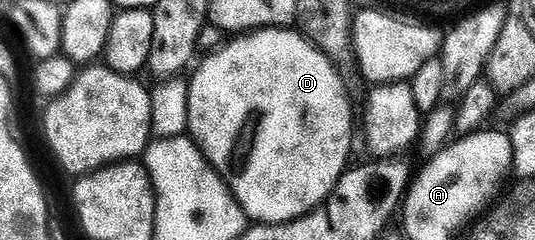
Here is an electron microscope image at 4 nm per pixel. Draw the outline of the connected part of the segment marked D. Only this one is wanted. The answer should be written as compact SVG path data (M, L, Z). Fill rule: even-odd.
M263 29L253 33L243 34L241 37L234 37L229 40L227 47L219 49L215 55L210 55L202 64L197 64L198 72L188 79L189 95L187 97L187 121L189 138L198 144L210 166L219 173L226 171L238 171L234 176L229 176L228 186L234 194L234 200L242 206L251 220L259 224L266 224L266 215L274 211L274 224L287 223L290 220L298 219L309 214L315 208L321 208L329 196L333 193L344 171L347 170L350 162L350 146L354 143L354 111L350 108L350 99L346 96L346 87L338 76L338 71L330 56L319 51L305 35L294 29ZM262 199L278 199L274 207L266 207Z

